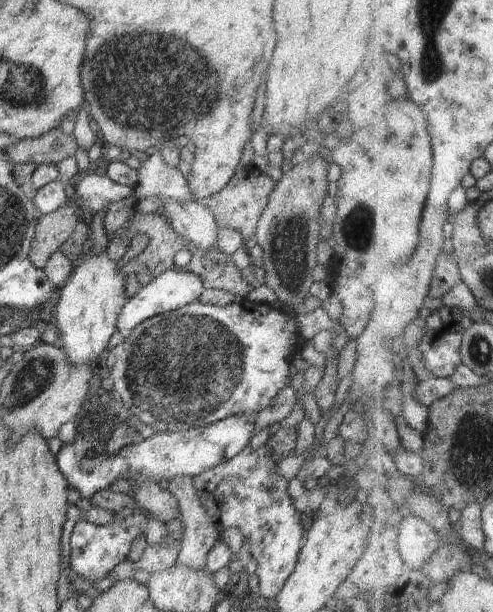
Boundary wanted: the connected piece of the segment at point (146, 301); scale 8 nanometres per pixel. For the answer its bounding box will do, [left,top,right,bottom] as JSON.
[116,269,203,329]

